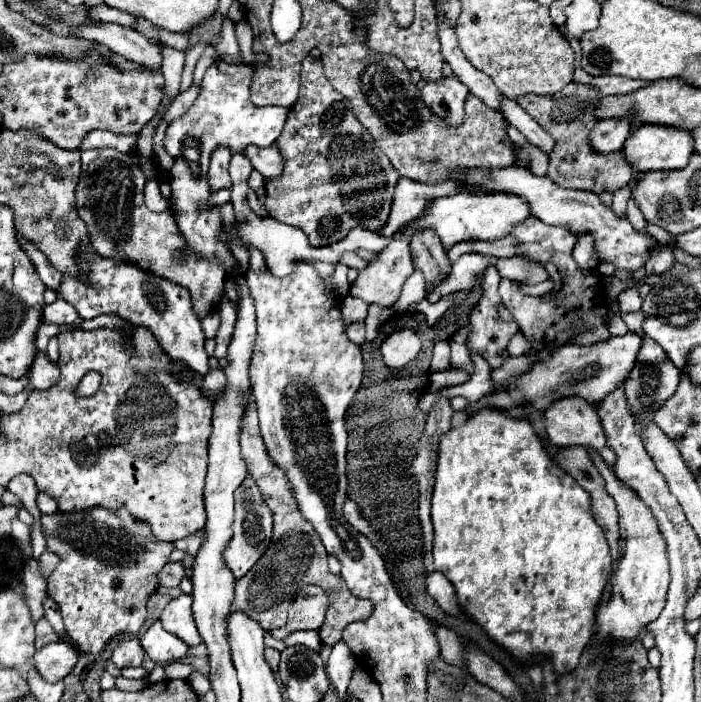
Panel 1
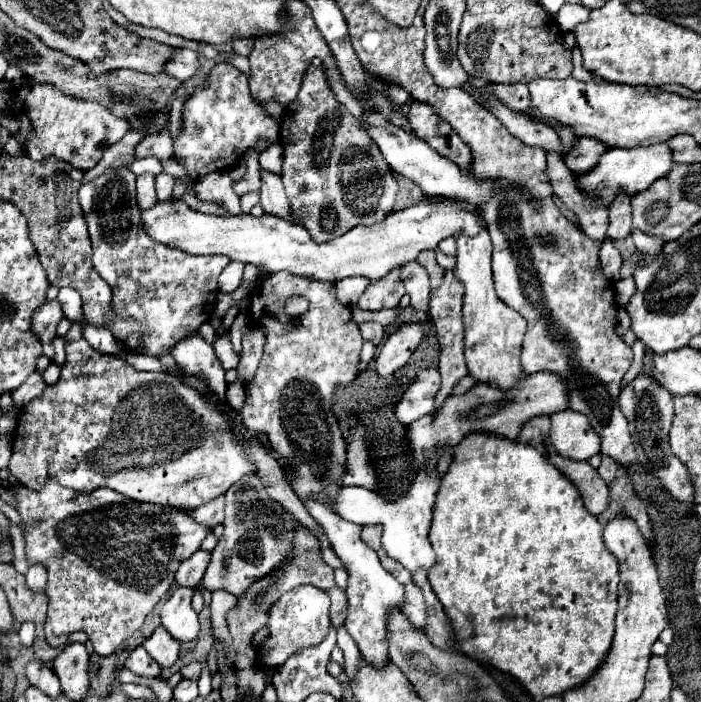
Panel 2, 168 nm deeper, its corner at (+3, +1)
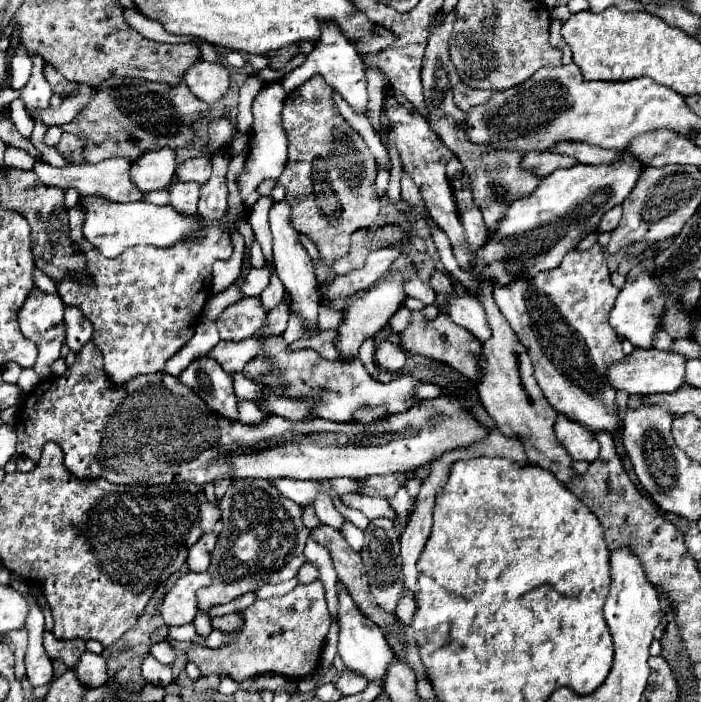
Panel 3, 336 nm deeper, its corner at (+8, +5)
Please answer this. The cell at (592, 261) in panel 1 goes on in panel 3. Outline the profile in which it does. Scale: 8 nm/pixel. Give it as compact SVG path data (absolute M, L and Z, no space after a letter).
M614 206L612 210L608 210L604 214L604 218L602 218L600 226L598 226L598 232L612 232L618 226L620 218L622 218L622 206Z

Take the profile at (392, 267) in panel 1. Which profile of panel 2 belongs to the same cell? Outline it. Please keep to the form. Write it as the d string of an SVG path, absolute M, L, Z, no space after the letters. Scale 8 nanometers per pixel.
M395 268L385 278L373 280L361 294L357 306L363 310L395 308L399 306L399 300L403 294L405 294L405 288L401 282L401 268Z

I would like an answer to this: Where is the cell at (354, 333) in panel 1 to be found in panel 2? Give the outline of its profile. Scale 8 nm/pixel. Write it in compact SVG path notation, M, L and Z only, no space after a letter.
M363 322L361 326L359 326L359 330L361 330L361 336L365 338L365 340L371 340L373 344L381 344L381 340L383 340L383 326L379 324L379 322Z

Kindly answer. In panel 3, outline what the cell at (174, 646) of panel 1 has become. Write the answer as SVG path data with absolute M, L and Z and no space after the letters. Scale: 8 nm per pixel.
M158 642L158 644L154 644L154 646L150 648L150 654L152 654L160 664L168 664L168 666L176 660L176 654L174 654L174 650L172 650L172 644L168 644L168 642Z

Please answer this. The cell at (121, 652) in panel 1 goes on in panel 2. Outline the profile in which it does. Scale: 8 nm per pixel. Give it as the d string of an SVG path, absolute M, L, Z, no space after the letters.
M137 646L135 650L129 652L129 656L125 660L125 668L139 676L159 676L159 672L161 672L161 666L145 652L143 646Z

